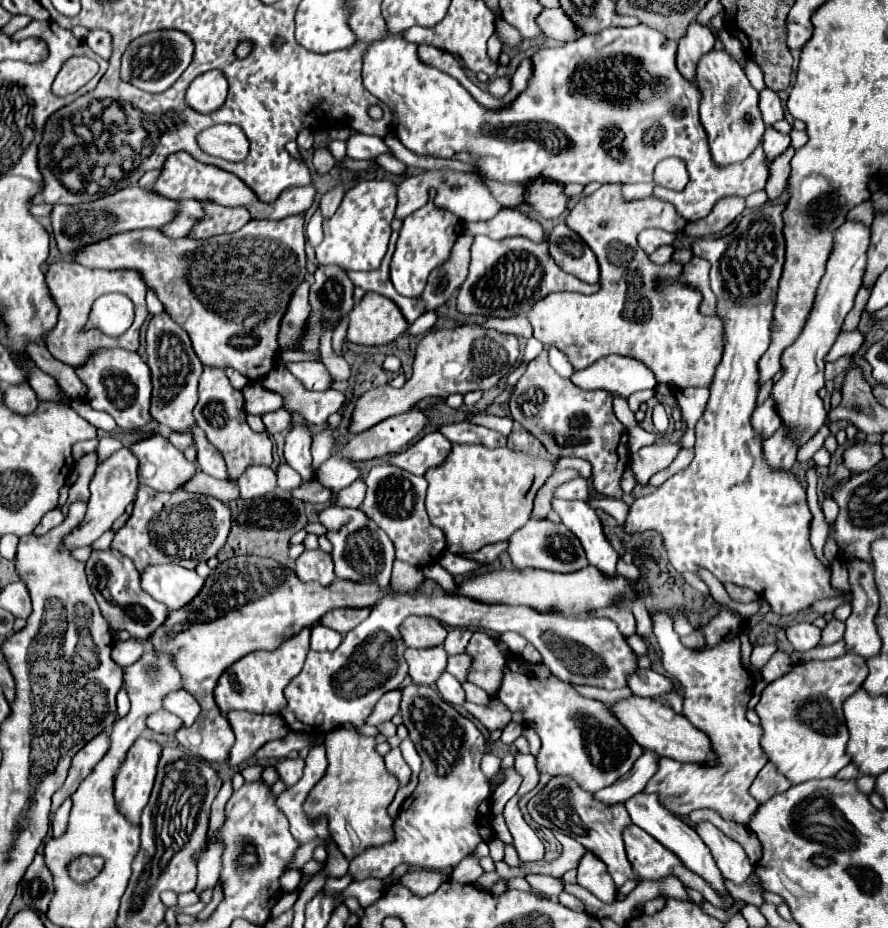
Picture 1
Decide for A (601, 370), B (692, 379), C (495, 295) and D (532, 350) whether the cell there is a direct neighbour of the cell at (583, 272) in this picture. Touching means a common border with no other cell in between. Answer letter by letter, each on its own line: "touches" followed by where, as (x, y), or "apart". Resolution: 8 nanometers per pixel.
A: apart
B: touches (587, 246)
C: touches (562, 268)
D: apart

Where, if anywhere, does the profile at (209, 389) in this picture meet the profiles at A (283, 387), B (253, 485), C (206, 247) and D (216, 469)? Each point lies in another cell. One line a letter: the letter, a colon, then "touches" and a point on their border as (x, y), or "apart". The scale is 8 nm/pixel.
A: apart
B: touches (248, 467)
C: touches (214, 367)
D: touches (215, 448)

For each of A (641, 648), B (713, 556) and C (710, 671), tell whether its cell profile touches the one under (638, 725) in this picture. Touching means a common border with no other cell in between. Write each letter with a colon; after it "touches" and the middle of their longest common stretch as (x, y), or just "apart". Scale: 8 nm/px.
A: apart
B: apart
C: touches (693, 761)

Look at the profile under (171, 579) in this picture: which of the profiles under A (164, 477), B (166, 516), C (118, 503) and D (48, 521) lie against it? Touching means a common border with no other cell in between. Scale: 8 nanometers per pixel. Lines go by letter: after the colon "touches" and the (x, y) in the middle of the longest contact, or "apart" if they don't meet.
A: apart
B: touches (168, 562)
C: apart
D: apart

